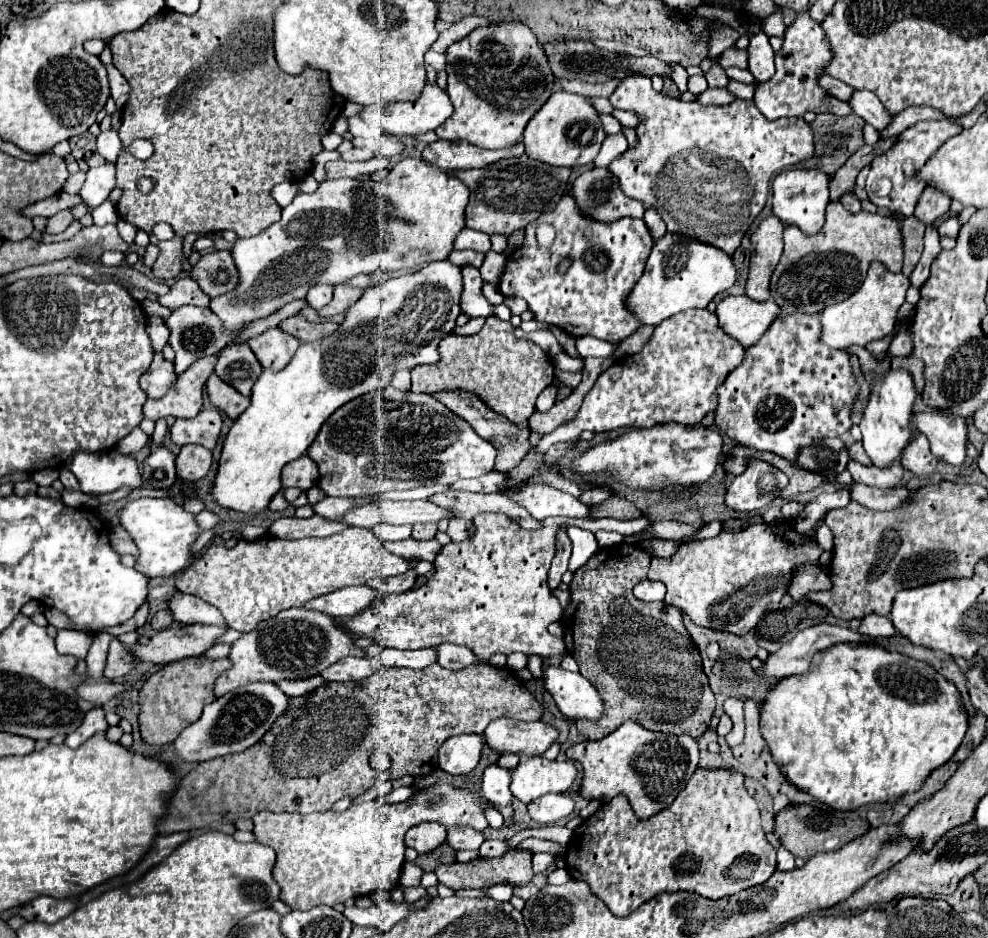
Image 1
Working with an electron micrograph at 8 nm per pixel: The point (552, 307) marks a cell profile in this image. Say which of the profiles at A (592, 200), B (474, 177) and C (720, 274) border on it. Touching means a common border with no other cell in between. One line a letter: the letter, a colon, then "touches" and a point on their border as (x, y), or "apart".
A: touches (620, 219)
B: touches (543, 214)
C: touches (632, 288)

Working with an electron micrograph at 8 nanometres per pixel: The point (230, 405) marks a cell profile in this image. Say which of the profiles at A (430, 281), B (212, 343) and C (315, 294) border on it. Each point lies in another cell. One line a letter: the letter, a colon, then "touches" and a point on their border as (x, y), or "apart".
A: touches (245, 409)
B: apart
C: apart

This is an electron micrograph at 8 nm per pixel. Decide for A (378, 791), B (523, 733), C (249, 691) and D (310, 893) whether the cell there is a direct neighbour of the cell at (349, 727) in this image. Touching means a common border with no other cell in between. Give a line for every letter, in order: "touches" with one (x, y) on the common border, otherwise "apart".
A: touches (400, 777)
B: touches (509, 717)
C: touches (256, 742)
D: touches (290, 812)

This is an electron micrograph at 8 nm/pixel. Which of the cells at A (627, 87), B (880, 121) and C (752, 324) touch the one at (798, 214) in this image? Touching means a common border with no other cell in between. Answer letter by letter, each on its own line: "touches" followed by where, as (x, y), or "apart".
A: touches (777, 173)
B: apart
C: apart

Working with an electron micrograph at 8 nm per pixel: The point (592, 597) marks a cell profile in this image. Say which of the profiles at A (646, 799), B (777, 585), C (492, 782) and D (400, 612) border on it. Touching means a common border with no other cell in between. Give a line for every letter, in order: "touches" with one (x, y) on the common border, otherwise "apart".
A: touches (642, 727)
B: touches (672, 606)
C: apart
D: touches (564, 645)

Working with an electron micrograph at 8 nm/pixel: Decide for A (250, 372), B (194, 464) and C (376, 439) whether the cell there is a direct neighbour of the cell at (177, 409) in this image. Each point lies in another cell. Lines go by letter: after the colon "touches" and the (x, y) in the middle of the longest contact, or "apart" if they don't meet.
A: touches (214, 364)
B: apart
C: apart

